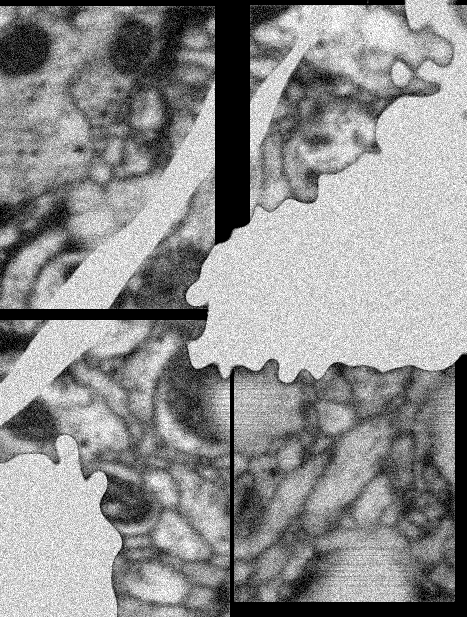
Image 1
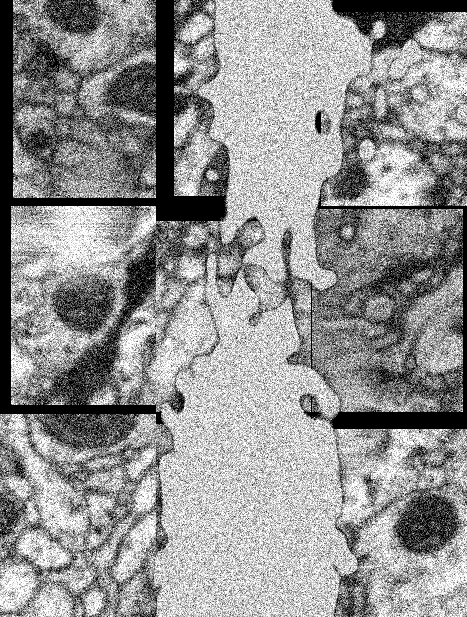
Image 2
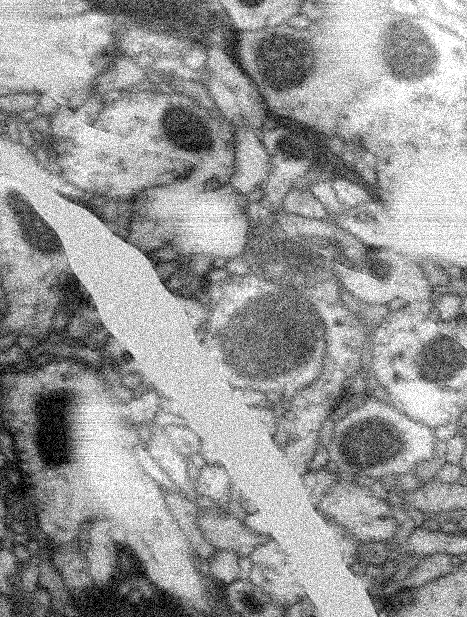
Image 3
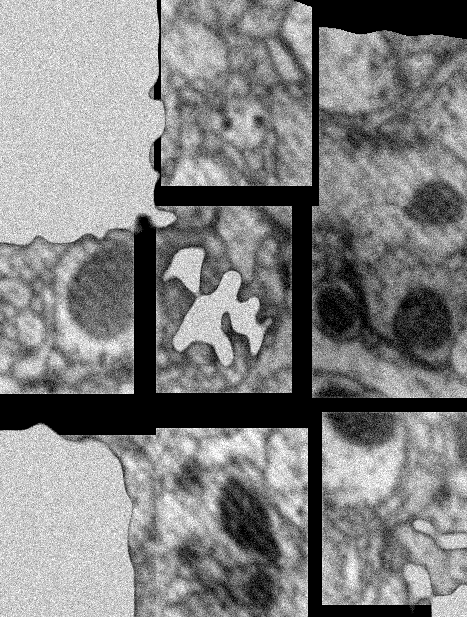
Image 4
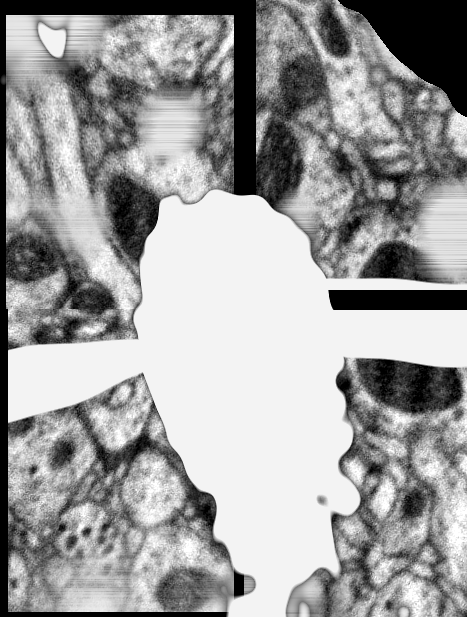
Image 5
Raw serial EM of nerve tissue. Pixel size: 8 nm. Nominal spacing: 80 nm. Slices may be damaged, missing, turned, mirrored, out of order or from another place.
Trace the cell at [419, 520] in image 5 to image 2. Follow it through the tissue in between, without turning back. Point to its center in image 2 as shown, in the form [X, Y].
[78, 580]

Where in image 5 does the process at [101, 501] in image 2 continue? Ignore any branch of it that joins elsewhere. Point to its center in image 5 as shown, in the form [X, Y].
[381, 501]

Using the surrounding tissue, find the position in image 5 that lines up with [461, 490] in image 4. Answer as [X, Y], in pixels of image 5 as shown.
[91, 70]

